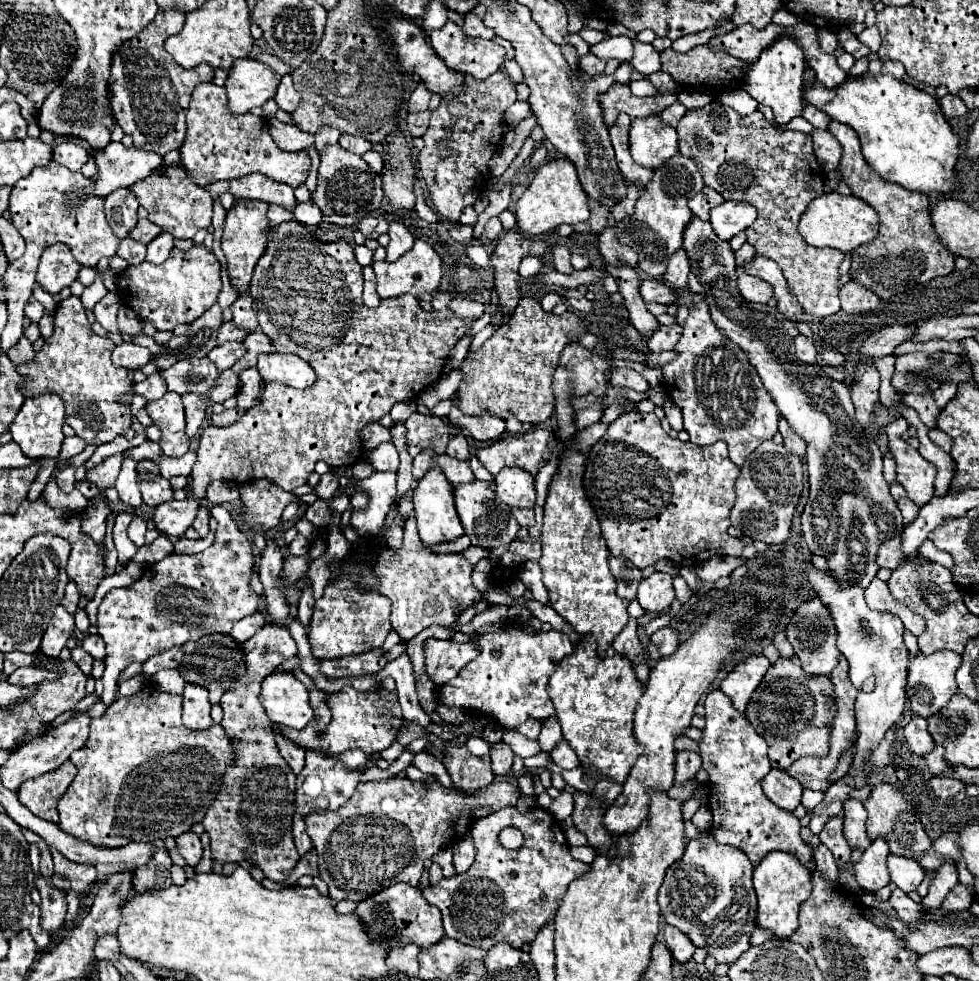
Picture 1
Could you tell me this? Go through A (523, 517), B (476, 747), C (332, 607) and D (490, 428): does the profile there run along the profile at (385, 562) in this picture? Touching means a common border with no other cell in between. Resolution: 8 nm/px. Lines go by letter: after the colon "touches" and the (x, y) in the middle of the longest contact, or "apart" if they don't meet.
A: apart
B: apart
C: touches (389, 600)
D: apart

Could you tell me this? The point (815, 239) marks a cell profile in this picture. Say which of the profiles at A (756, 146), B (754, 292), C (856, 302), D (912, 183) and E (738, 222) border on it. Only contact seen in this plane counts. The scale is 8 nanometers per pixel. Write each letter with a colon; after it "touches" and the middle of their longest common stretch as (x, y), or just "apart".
A: touches (802, 236)
B: apart
C: apart
D: apart
E: apart

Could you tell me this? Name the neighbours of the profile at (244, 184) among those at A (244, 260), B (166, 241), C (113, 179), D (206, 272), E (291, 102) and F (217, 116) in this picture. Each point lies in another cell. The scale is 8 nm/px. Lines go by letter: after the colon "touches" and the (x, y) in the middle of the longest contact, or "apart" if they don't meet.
A: touches (254, 199)
B: apart
C: apart
D: apart
E: apart
F: touches (265, 176)

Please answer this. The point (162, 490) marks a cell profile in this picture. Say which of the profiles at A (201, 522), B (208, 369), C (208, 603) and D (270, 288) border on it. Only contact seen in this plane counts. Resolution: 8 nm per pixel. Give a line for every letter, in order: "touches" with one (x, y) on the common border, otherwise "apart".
A: apart
B: apart
C: apart
D: touches (164, 503)

